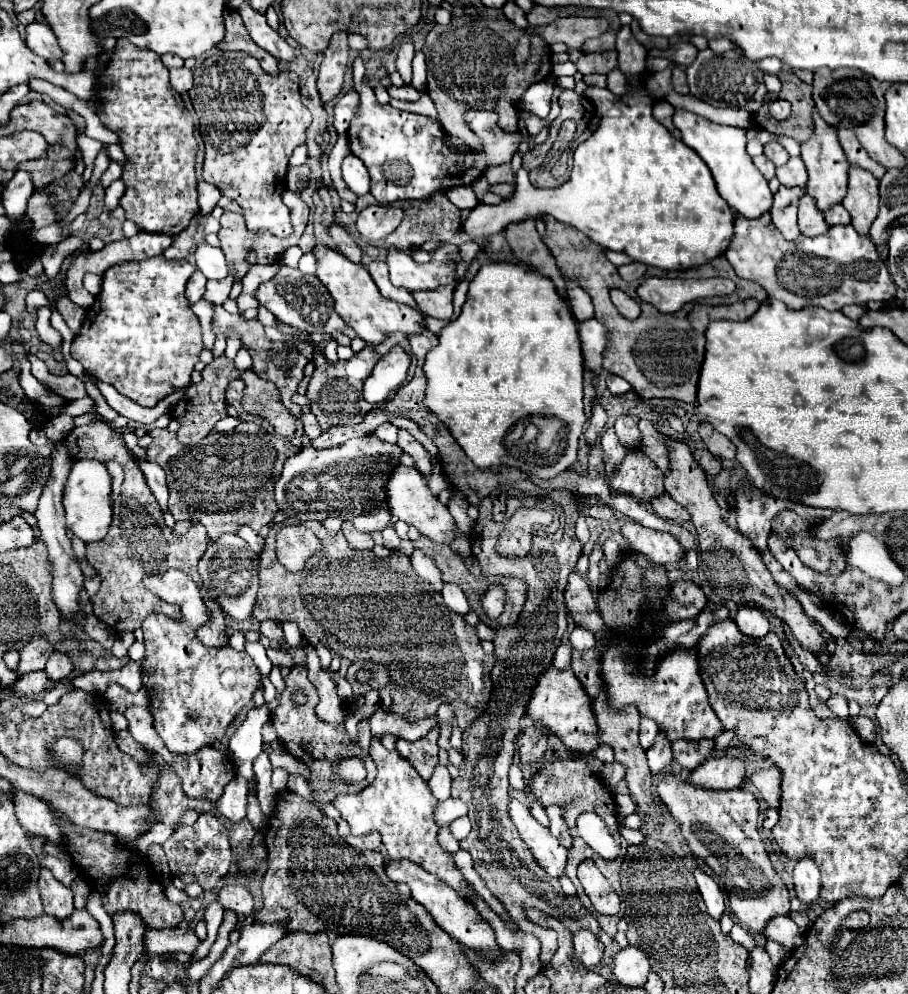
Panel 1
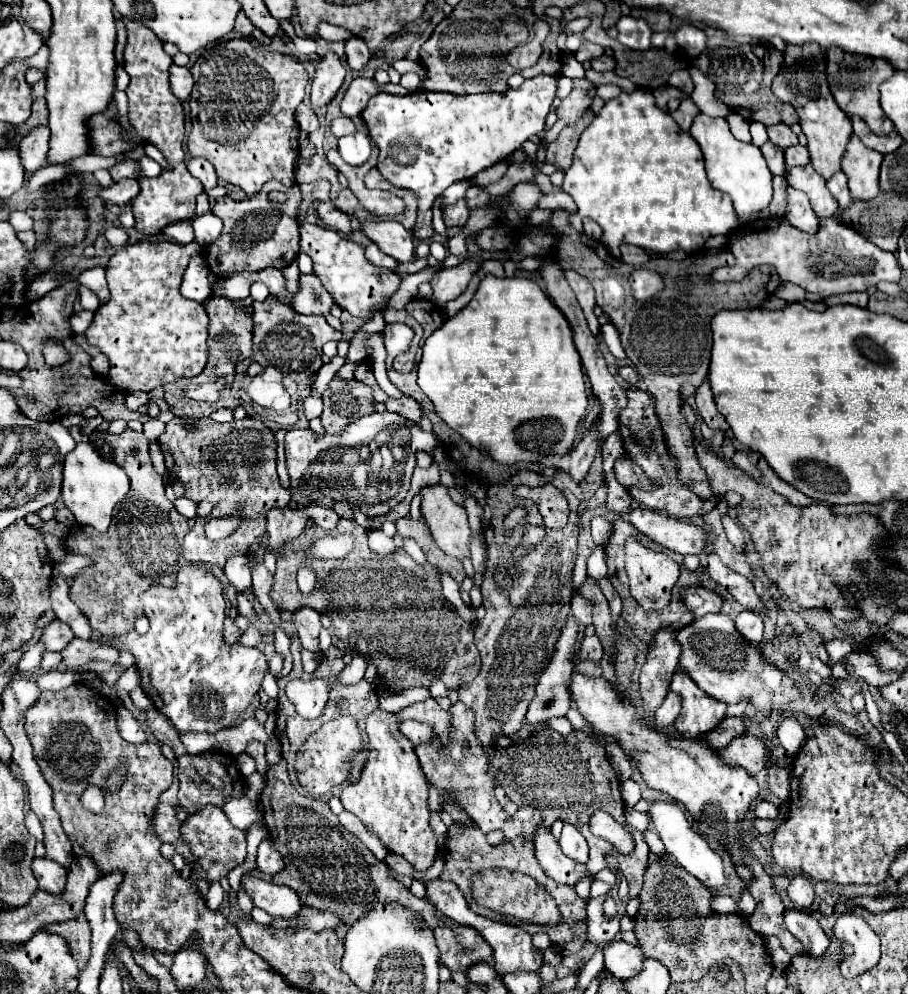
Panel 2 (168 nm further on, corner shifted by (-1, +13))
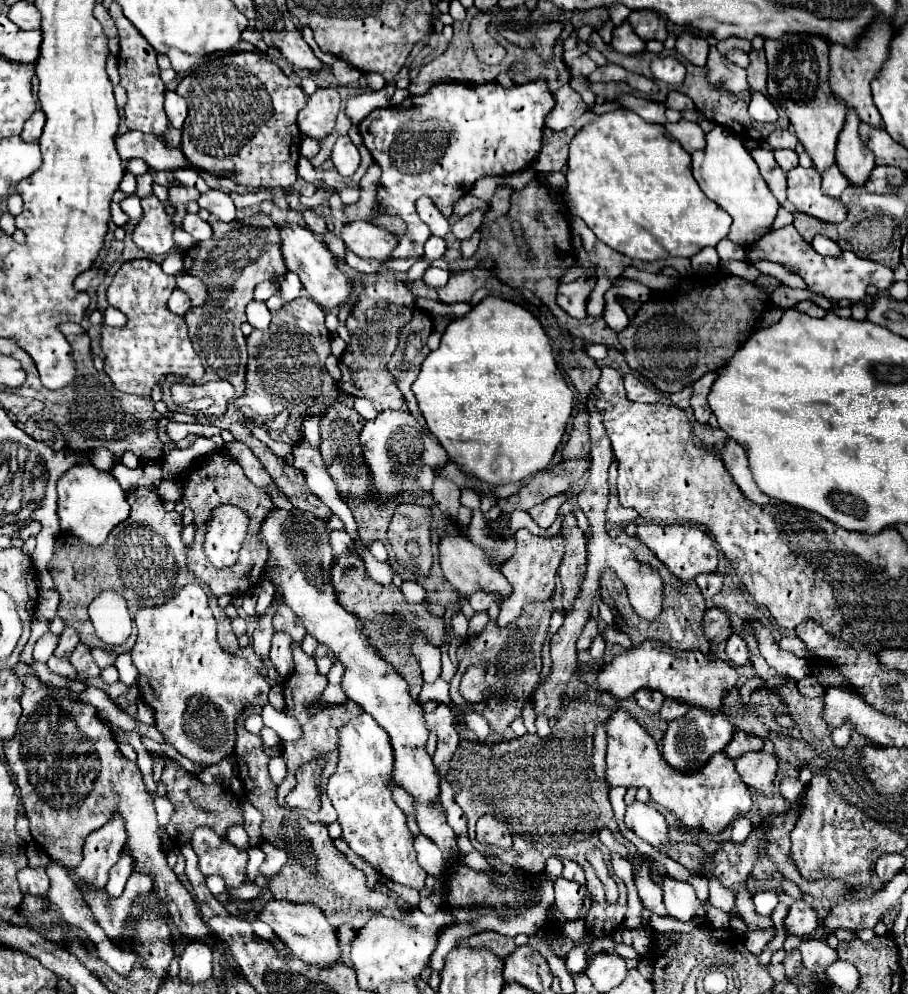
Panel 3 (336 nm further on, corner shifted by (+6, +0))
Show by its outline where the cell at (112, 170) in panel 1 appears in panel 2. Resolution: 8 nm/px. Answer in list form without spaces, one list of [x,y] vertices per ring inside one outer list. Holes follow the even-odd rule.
[[[129,157],[123,159],[123,161],[119,161],[117,165],[113,165],[113,167],[109,169],[109,173],[114,182],[118,182],[125,178],[140,178],[137,165],[135,165],[135,159],[129,159]]]

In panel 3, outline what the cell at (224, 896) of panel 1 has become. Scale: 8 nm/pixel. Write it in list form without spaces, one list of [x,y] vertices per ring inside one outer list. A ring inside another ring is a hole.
[[[270,900],[264,906],[260,920],[266,922],[276,932],[276,936],[292,950],[292,954],[298,956],[300,960],[320,966],[320,968],[328,968],[328,966],[342,962],[338,938],[336,938],[336,928],[332,928],[328,924],[322,910],[316,908],[314,904],[292,904],[292,902],[284,902],[284,900],[282,902]]]

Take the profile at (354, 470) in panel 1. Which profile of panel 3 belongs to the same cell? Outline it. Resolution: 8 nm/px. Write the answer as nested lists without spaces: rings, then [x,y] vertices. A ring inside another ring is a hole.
[[[384,410],[374,420],[368,420],[360,434],[364,460],[370,466],[374,488],[380,492],[380,500],[394,498],[406,478],[416,478],[422,466],[440,468],[448,464],[448,456],[432,436],[426,434],[422,424],[408,410]]]

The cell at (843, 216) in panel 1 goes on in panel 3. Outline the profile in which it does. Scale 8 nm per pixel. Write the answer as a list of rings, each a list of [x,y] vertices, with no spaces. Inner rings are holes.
[[[836,164],[830,166],[830,170],[824,170],[822,174],[822,192],[826,196],[834,196],[834,198],[840,198],[842,190],[848,186],[848,178],[840,172],[840,168]]]

